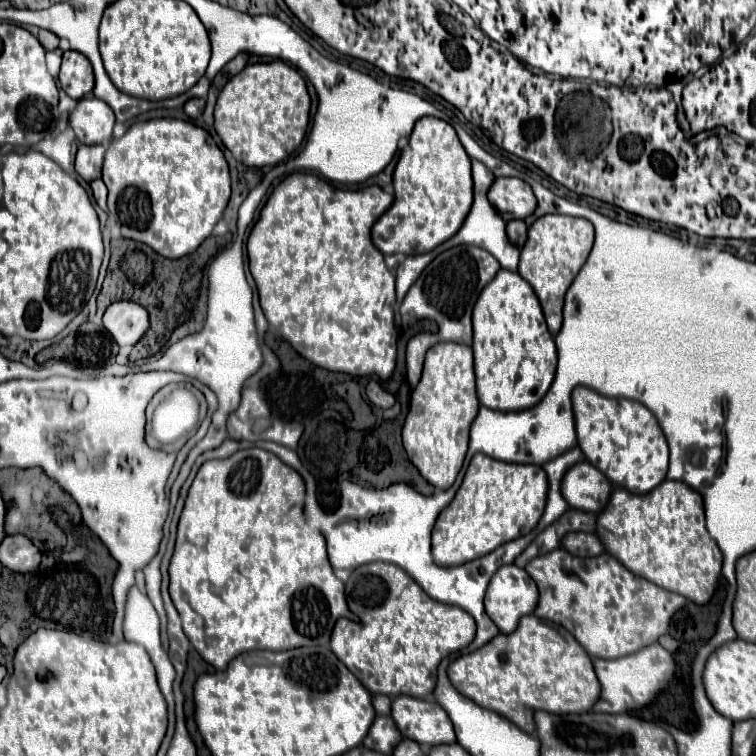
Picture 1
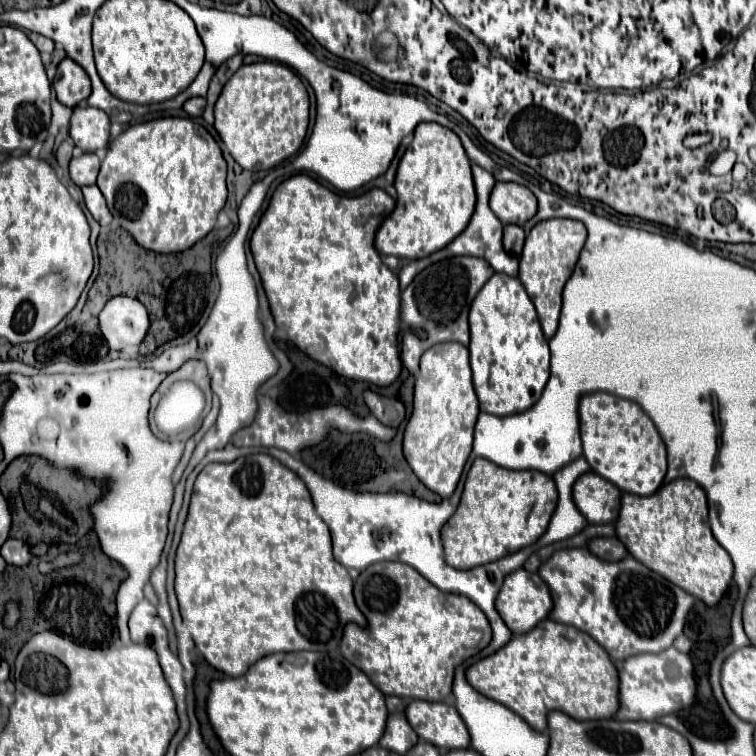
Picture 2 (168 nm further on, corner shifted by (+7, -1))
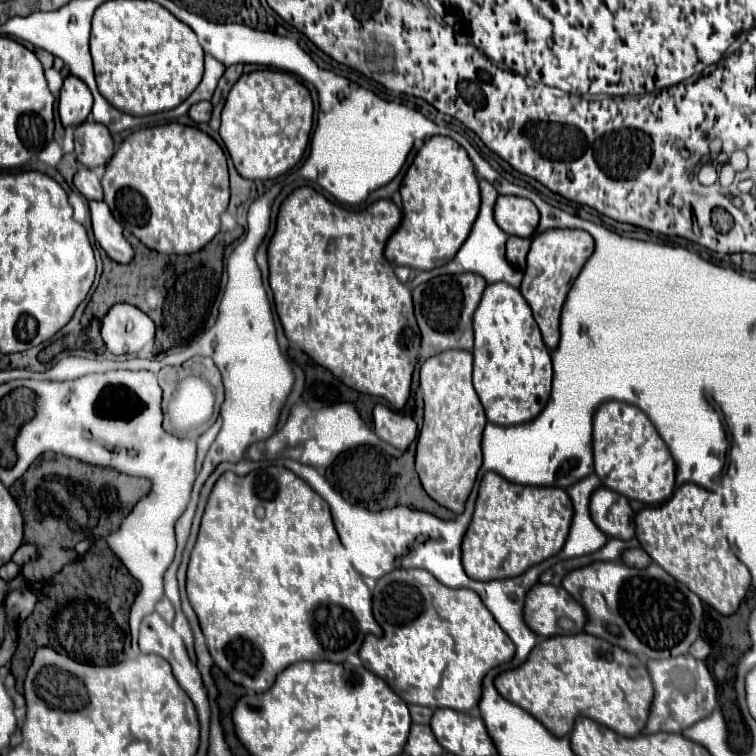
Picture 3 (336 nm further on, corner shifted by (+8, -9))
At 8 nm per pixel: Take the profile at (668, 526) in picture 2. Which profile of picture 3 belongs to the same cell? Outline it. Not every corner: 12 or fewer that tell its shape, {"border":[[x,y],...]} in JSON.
{"border":[[682,484],[636,514],[652,560],[720,614],[752,576],[720,528],[724,502]]}

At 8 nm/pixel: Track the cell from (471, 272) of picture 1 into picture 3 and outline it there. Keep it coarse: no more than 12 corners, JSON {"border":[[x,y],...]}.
{"border":[[478,274],[412,290],[422,358],[472,350]]}

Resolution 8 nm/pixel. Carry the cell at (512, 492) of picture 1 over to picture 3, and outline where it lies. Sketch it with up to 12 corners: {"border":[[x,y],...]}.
{"border":[[486,472],[464,536],[474,580],[556,556],[572,524],[564,488]]}

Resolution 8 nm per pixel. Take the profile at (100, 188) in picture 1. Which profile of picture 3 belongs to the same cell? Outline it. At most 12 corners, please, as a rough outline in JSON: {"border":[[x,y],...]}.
{"border":[[90,202],[92,228],[102,250],[130,264],[134,250],[104,202]]}

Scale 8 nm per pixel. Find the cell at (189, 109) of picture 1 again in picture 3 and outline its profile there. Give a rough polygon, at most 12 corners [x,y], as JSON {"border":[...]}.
{"border":[[198,102],[190,108],[190,118],[200,124],[212,114],[210,102]]}

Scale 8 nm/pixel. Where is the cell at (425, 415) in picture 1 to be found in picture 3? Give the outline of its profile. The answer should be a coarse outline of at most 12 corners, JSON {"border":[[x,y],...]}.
{"border":[[472,352],[420,368],[416,472],[462,514],[482,468],[486,414]]}

